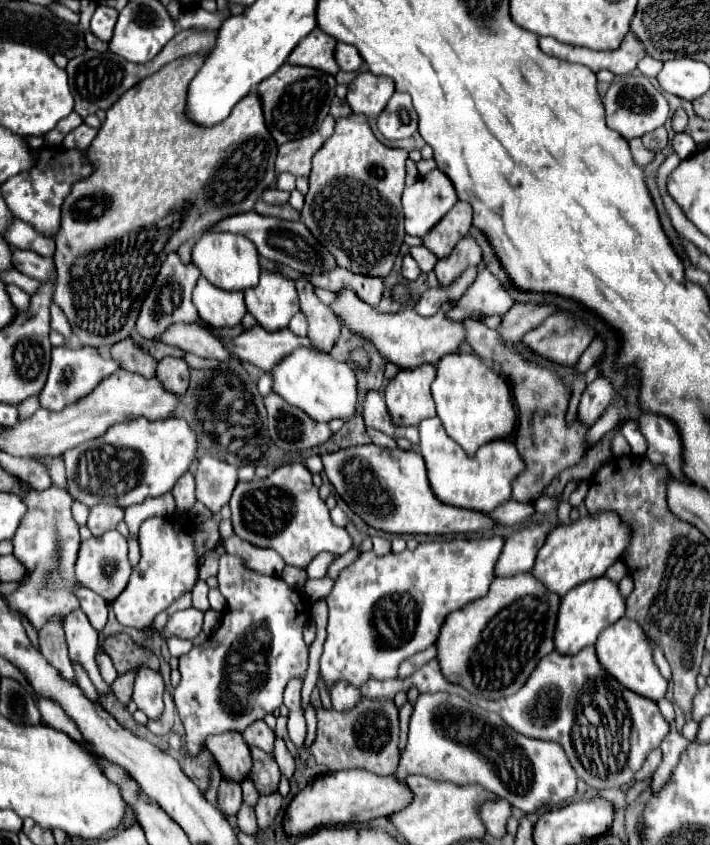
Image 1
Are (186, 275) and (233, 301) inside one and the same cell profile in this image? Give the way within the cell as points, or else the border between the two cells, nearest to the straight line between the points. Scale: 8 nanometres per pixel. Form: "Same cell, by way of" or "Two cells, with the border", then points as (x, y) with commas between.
Two cells, with the border (199, 317), (197, 308), (195, 308), (192, 301), (192, 293), (202, 275)

